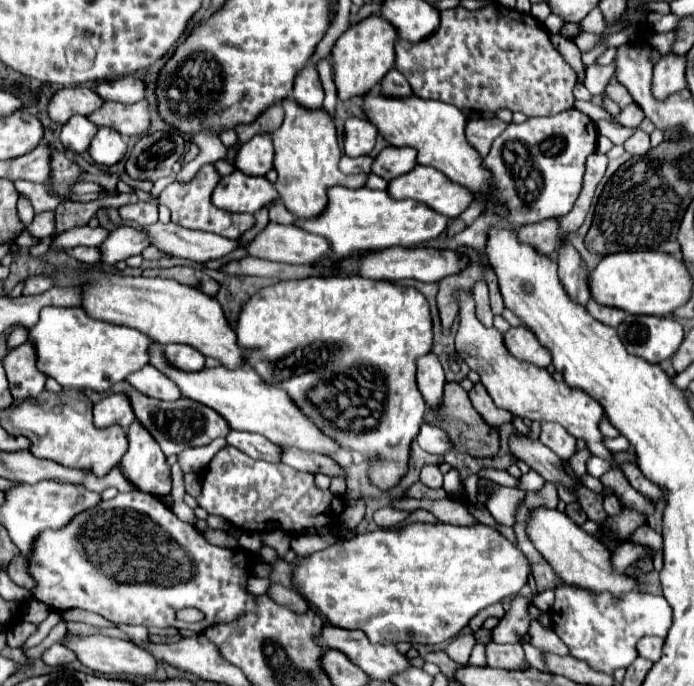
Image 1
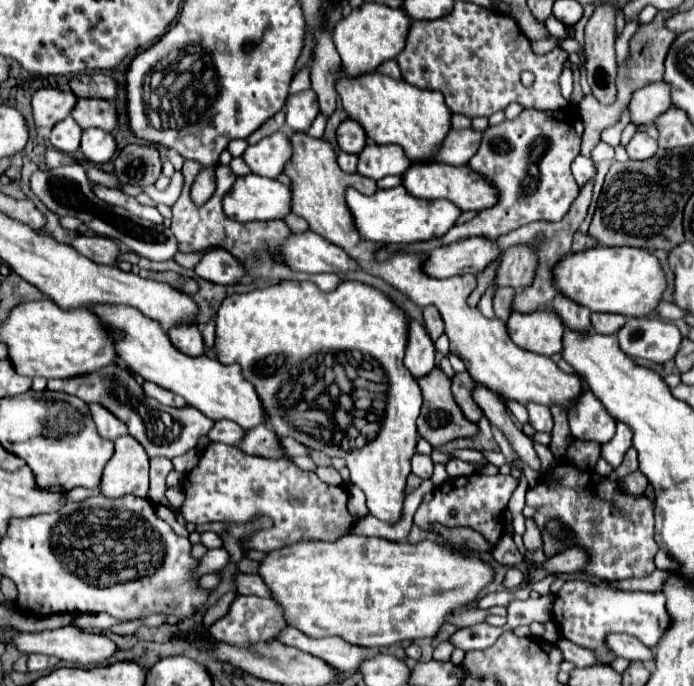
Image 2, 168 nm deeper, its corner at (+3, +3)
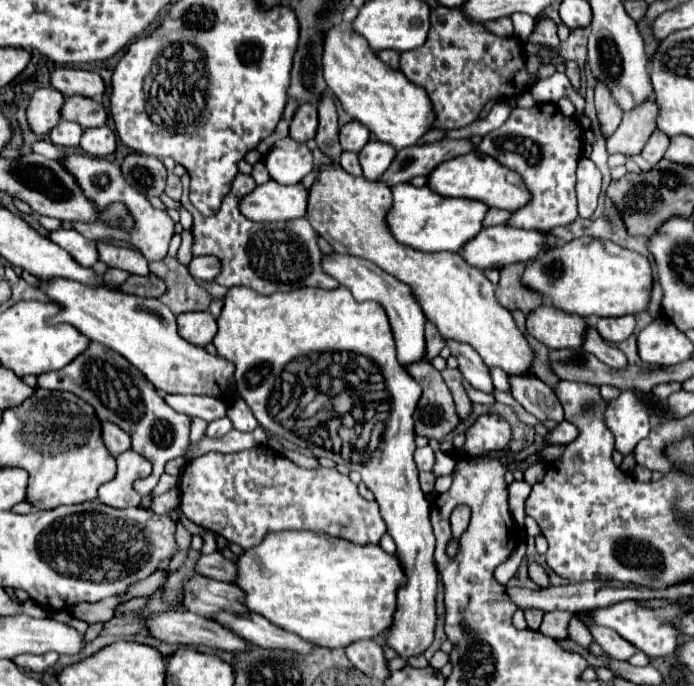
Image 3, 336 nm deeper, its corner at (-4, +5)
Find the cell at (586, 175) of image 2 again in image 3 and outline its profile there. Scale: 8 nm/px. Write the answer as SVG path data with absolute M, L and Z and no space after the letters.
M581 158L577 168L577 200L579 216L589 218L597 208L597 198L601 192L601 172L593 160Z

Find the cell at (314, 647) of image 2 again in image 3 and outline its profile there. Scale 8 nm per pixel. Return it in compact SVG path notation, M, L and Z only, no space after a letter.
M223 612L215 620L259 648L279 648L279 650L291 650L297 654L311 654L313 650L317 650L313 642L305 642L303 638L297 638L297 634L289 634L287 630L273 626L273 622L269 622L265 616L259 616L259 614L239 616L239 614Z

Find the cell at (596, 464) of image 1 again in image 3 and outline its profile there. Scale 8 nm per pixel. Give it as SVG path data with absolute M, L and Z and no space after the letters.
M621 392L619 398L609 402L605 424L615 434L615 450L619 450L623 456L631 454L651 428L649 414L637 402L633 392Z

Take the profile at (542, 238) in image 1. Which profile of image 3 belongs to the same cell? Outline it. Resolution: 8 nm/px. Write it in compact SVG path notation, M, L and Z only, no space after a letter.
M517 262L517 264L509 264L501 268L501 280L499 280L499 286L495 288L495 296L499 304L505 306L507 310L519 308L527 314L541 306L541 296L533 294L533 290L523 286L521 274L525 272L525 266L527 264Z

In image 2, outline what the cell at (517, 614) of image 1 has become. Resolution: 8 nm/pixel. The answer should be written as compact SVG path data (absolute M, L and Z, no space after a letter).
M568 548L562 554L546 560L544 564L538 564L534 568L530 568L530 582L542 580L550 573L572 573L576 570L582 570L582 566L586 566L588 558L584 556L584 552L580 548Z

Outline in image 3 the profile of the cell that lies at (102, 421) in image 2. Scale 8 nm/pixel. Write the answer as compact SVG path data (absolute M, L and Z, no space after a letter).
M103 422L103 442L113 456L119 456L121 452L131 448L129 434L125 434L125 430L121 430L119 426L113 426L113 422Z

